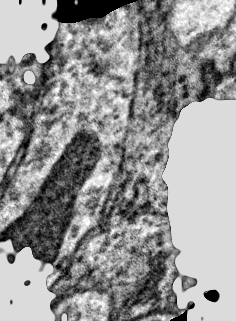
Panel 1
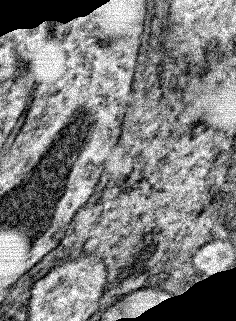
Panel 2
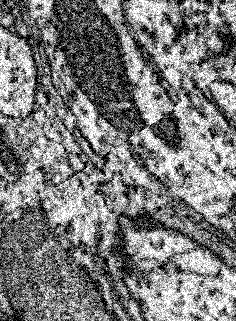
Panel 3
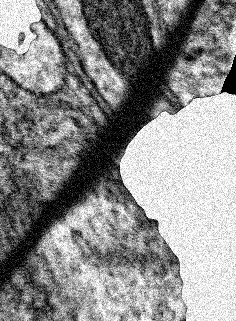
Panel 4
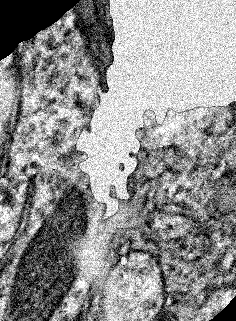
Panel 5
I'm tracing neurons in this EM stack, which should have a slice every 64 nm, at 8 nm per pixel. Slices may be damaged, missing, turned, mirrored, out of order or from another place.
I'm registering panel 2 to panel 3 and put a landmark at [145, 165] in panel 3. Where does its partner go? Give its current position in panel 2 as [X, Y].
[116, 137]

